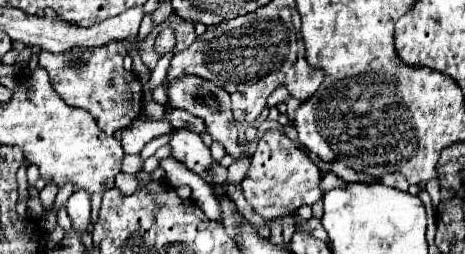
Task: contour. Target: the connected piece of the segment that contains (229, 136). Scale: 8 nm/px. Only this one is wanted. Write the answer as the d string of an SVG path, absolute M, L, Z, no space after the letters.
M180 77L178 81L166 85L166 95L168 95L170 107L178 107L178 109L184 109L184 111L200 117L206 123L206 131L210 133L210 137L214 141L222 143L224 149L234 159L242 157L242 149L240 149L238 139L236 139L238 137L236 123L234 123L234 117L232 117L232 111L230 111L230 97L222 87L214 85L212 81L202 81L200 77Z

